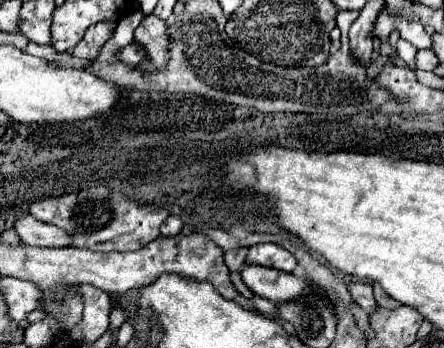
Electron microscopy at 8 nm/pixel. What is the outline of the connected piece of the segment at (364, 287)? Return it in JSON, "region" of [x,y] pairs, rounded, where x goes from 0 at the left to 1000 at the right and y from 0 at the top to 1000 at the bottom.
{"region":[[[791,807],[791,813],[782,813],[782,830],[786,830],[795,865],[800,865],[822,899],[836,899],[836,894],[849,882],[849,871],[845,871],[845,859],[840,859],[840,825],[836,825],[831,813]]]}

